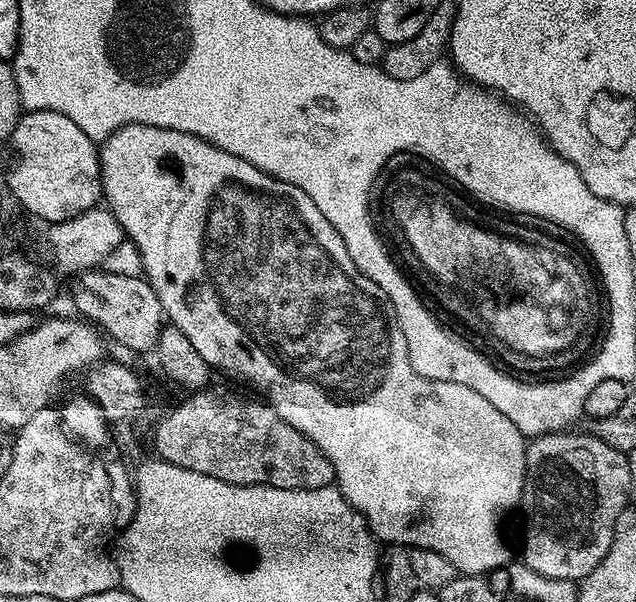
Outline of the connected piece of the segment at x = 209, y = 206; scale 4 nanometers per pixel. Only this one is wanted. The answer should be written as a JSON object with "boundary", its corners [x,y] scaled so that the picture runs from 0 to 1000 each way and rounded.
{"boundary":[[[197,206],[193,213],[182,214],[168,233],[159,234],[154,267],[160,272],[160,332],[165,344],[181,359],[182,369],[193,379],[197,397],[206,399],[217,412],[223,430],[223,458],[239,475],[239,482],[245,482],[245,495],[252,495],[252,508],[259,530],[274,538],[277,548],[283,548],[283,555],[289,555],[296,561],[296,568],[302,568],[302,576],[314,586],[314,595],[321,595],[321,601],[327,601],[327,608],[338,620],[351,618],[352,623],[363,625],[365,630],[376,631],[377,636],[388,638],[393,645],[401,645],[407,651],[401,653],[426,678],[431,678],[434,688],[440,688],[440,694],[447,694],[447,701],[453,701],[453,708],[459,708],[472,721],[478,721],[478,728],[489,731],[513,756],[516,767],[522,771],[528,807],[538,816],[541,827],[552,842],[568,854],[575,867],[575,875],[588,889],[590,897],[607,907],[631,907],[640,914],[665,910],[667,914],[684,915],[686,920],[697,922],[704,934],[711,934],[711,940],[726,953],[769,953],[778,944],[792,944],[803,935],[802,910],[796,905],[794,894],[789,892],[789,862],[794,860],[800,844],[813,846],[821,829],[821,809],[827,792],[829,726],[822,724],[821,716],[805,701],[799,701],[799,694],[792,694],[792,688],[786,688],[786,681],[780,681],[780,674],[774,674],[774,668],[767,668],[767,661],[748,654],[748,648],[742,648],[736,641],[723,641],[723,635],[692,635],[679,628],[667,628],[660,621],[654,621],[654,615],[648,615],[648,601],[642,595],[642,568],[629,548],[626,530],[619,525],[613,497],[601,487],[597,475],[591,475],[591,468],[572,462],[572,455],[566,455],[566,449],[560,449],[560,435],[553,435],[553,429],[541,409],[541,395],[535,395],[535,389],[528,389],[522,369],[516,369],[516,362],[509,362],[509,355],[503,355],[497,336],[491,336],[491,329],[484,329],[484,322],[478,322],[478,316],[472,316],[445,299],[437,299],[432,292],[423,292],[415,282],[396,276],[396,269],[384,269],[384,262],[371,262],[371,256],[358,256],[351,246],[341,246],[336,239],[329,239],[325,233],[316,233],[311,226],[303,226],[294,219],[253,213],[252,209]]]}

